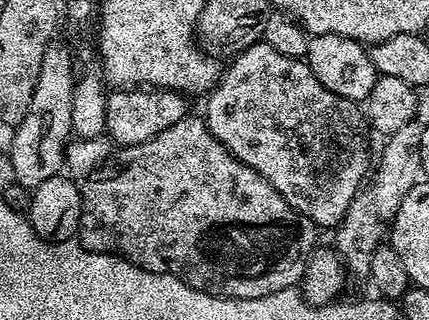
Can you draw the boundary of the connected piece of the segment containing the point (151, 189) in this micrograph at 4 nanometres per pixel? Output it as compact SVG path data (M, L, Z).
M188 116L177 120L177 124L165 128L165 132L153 136L148 142L143 142L140 146L115 146L112 154L107 154L107 150L99 150L99 146L79 146L79 150L75 150L75 174L70 179L79 189L83 205L77 238L87 250L96 250L102 254L116 254L118 258L123 258L126 262L131 262L149 272L174 274L176 278L183 279L193 288L206 294L215 294L218 298L260 298L273 292L292 289L296 284L302 283L307 261L317 245L315 223L296 212L280 196L277 188L269 184L269 180L265 180L253 168L249 168L244 162L233 157L212 136L202 117Z

